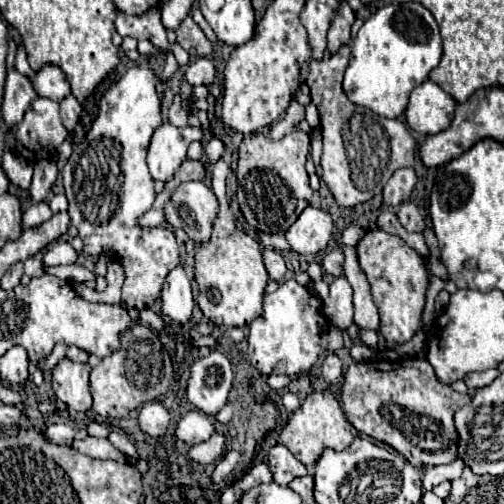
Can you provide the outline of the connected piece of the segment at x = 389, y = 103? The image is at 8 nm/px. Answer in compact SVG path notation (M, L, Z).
M421 3L387 5L363 23L351 41L351 51L353 55L343 77L345 95L355 105L387 119L397 119L405 113L411 91L439 65L441 35L431 11Z

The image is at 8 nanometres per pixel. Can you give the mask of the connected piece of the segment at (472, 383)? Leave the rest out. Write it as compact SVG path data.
M499 369L477 371L477 373L469 373L469 375L465 377L465 383L467 383L467 387L471 387L471 389L481 389L481 387L491 385L497 375L499 375Z

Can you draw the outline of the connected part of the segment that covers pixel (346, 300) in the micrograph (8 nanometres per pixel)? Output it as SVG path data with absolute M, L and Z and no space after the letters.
M345 277L335 279L331 285L329 297L323 301L323 313L331 325L339 329L347 329L353 323L353 299L351 299L351 285Z

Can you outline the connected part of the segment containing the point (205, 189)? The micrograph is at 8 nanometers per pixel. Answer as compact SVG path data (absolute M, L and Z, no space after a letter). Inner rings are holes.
M187 181L183 185L179 185L179 189L175 189L171 201L165 205L165 213L167 213L167 223L173 229L183 229L189 239L193 239L197 245L207 243L213 231L213 221L219 215L219 201L213 193L213 189L201 181Z

